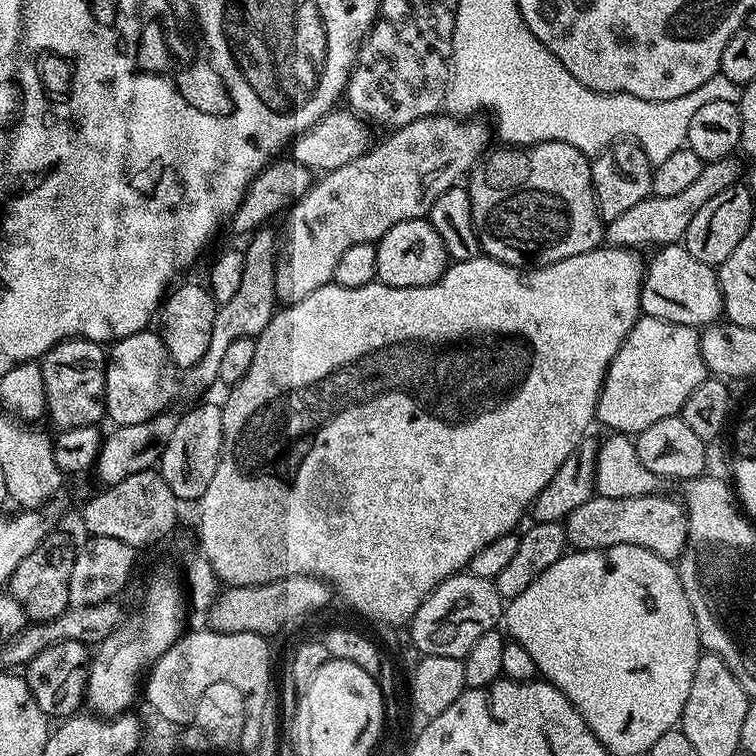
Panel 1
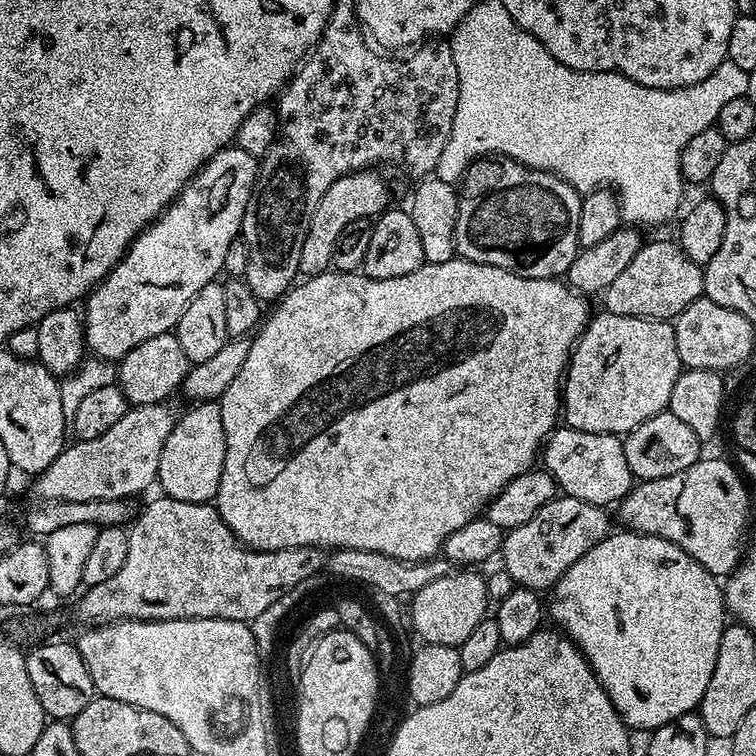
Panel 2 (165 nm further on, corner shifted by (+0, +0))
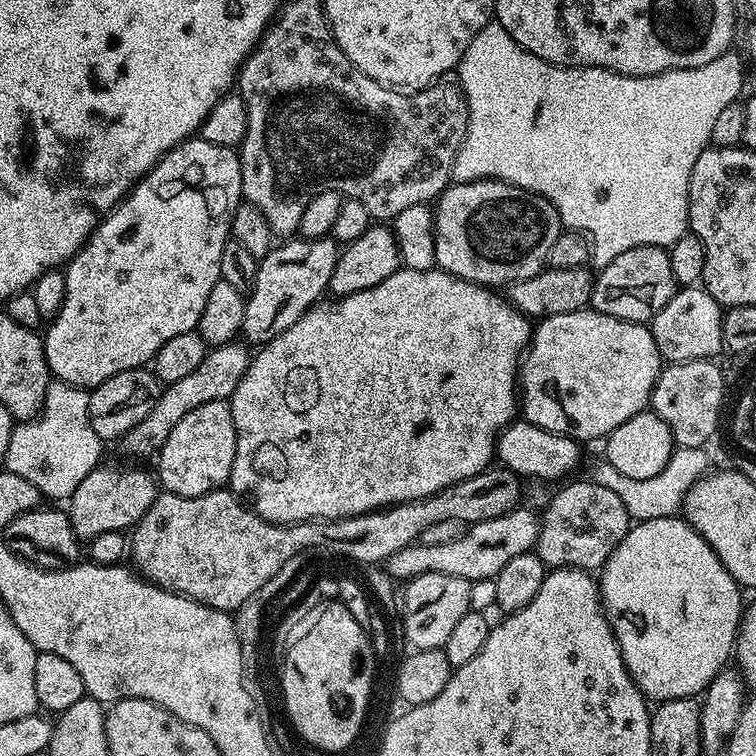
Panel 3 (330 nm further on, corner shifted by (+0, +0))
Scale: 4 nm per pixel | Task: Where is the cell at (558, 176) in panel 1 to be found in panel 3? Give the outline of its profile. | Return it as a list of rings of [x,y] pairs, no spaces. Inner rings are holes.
[[[475,180],[458,184],[449,183],[434,204],[434,254],[436,267],[468,280],[471,284],[507,286],[544,271],[550,246],[558,242],[562,231],[556,207],[544,196],[522,190],[501,180]]]

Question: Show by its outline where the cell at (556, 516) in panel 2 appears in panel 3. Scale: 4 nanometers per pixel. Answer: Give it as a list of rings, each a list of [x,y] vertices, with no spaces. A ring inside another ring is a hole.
[[[591,478],[565,483],[552,496],[540,516],[540,533],[534,549],[545,569],[583,568],[603,569],[605,562],[614,554],[618,542],[626,538],[630,527],[630,517],[622,498],[600,486]]]

